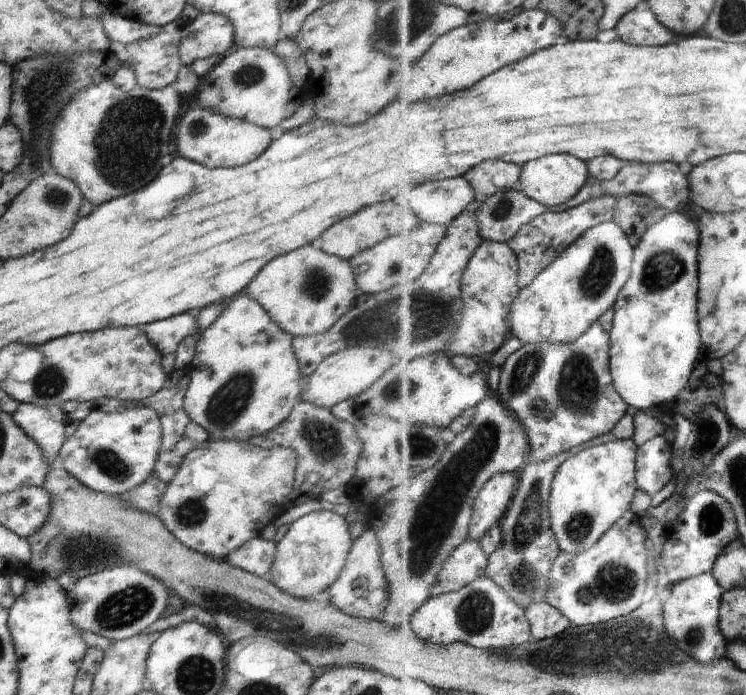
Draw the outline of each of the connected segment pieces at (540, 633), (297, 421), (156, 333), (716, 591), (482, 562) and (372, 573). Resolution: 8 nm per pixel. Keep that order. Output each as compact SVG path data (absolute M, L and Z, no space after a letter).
M549 602L532 603L527 609L530 624L533 625L533 634L538 640L546 640L558 635L564 635L572 626L558 608L550 606Z
M300 400L286 420L266 434L251 437L248 442L263 449L282 447L296 453L293 492L289 496L291 505L319 500L328 490L347 487L356 475L357 460L363 451L362 441L352 423L336 418L330 409Z
M188 311L181 315L140 325L139 327L148 337L150 344L153 344L162 356L174 355L184 338L198 335L196 313L197 311Z
M706 573L680 582L674 588L672 600L666 604L666 626L676 644L699 661L718 665L730 658L729 643L721 627L721 606L726 589L713 573Z
M469 538L446 561L434 596L462 590L480 577L487 576L488 567L489 556L484 552L482 543Z
M370 528L353 540L342 572L334 584L327 588L328 598L338 610L351 617L382 621L388 600L386 577L381 565L378 537Z

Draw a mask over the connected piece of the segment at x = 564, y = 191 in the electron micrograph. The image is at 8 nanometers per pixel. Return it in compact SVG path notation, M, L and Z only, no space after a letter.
M550 154L534 164L526 164L518 188L539 203L555 208L572 200L589 183L590 177L589 163L585 160L570 154Z

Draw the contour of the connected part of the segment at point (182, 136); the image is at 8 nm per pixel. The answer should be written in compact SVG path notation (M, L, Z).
M202 107L192 108L184 114L182 122L178 124L176 136L178 136L176 150L180 156L208 168L226 169L256 160L262 152L266 152L266 148L273 141L269 129L250 124L242 119L222 116L212 109Z

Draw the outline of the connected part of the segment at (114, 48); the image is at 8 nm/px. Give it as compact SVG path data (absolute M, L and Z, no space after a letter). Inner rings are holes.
M177 18L174 22L161 26L156 36L130 44L111 41L109 50L117 56L126 71L136 75L138 86L148 90L166 88L174 84L183 65L179 55L179 44L182 40L182 30L188 23L182 18Z

